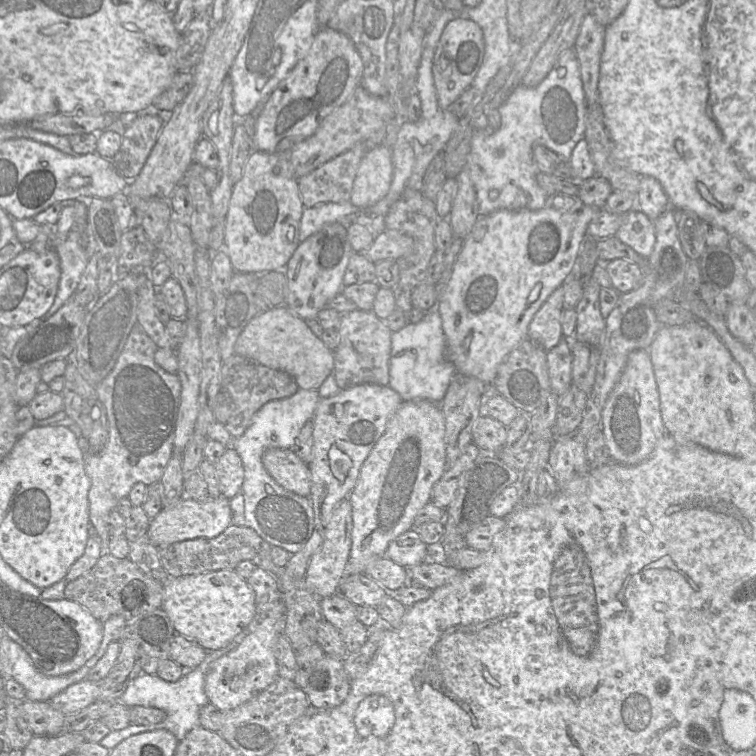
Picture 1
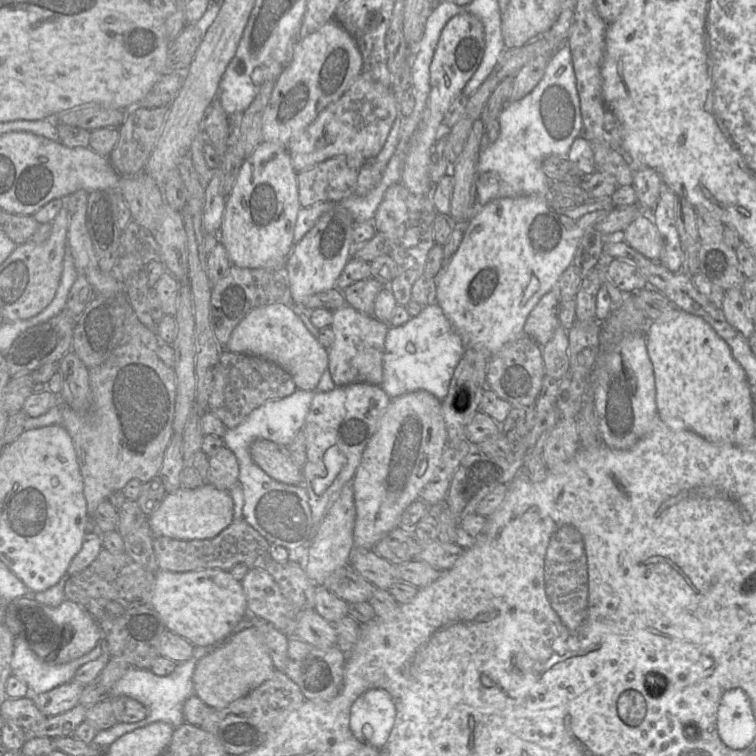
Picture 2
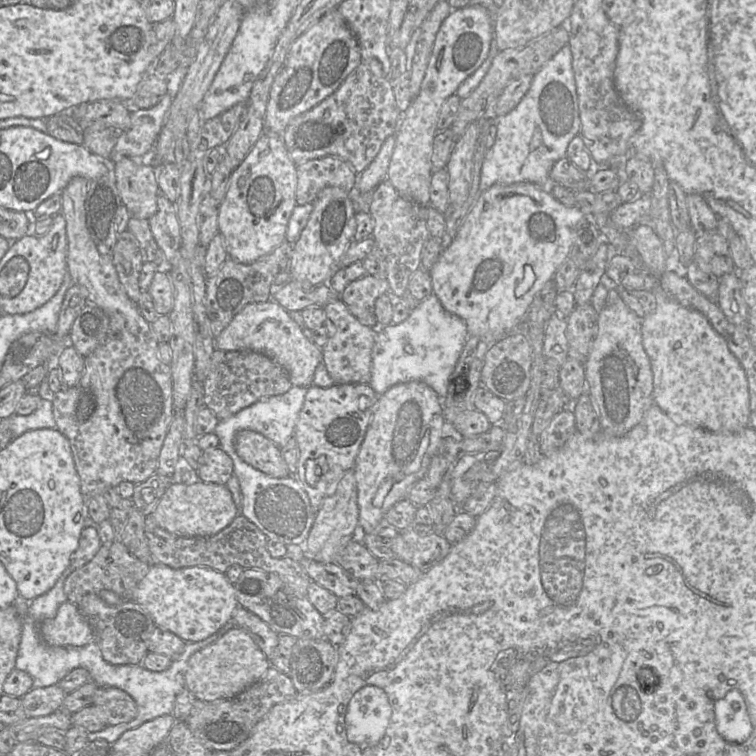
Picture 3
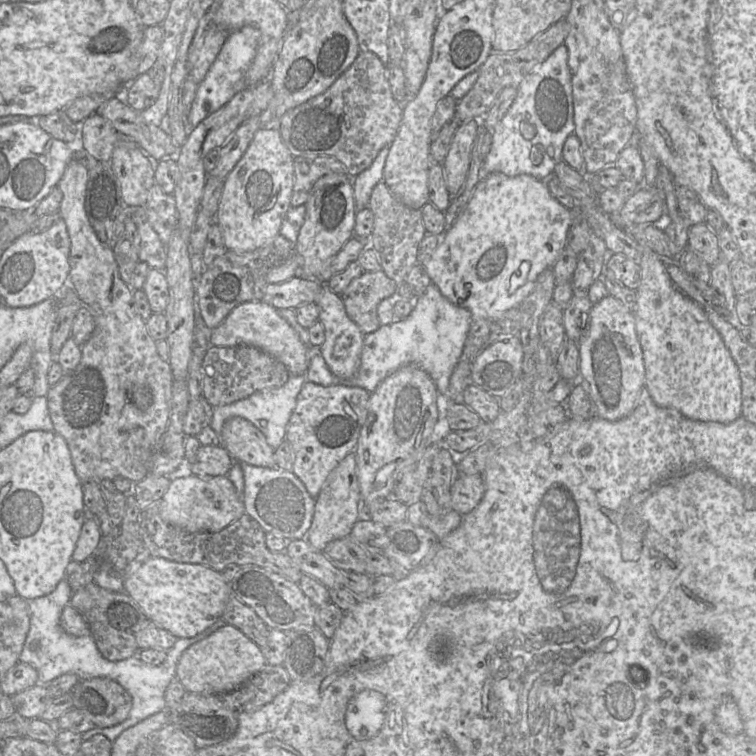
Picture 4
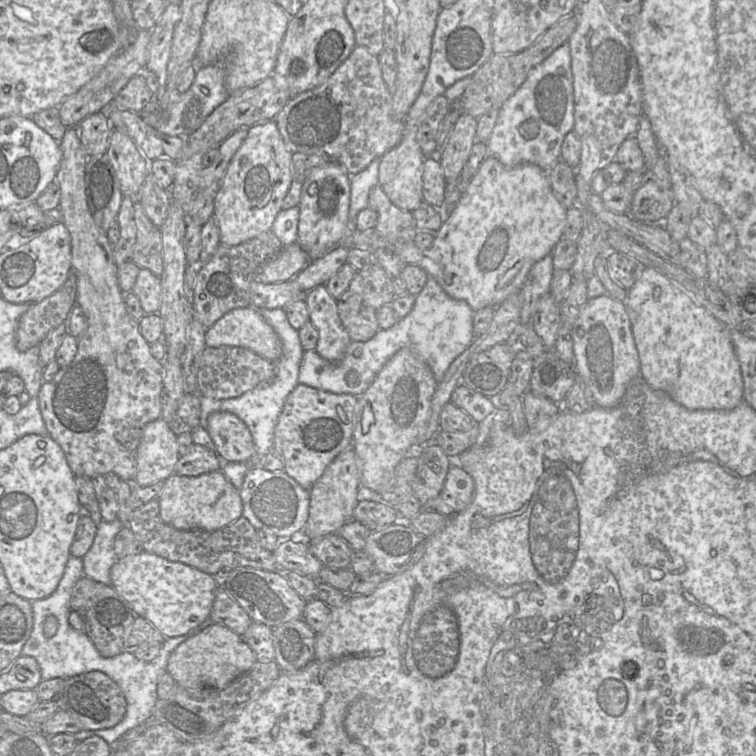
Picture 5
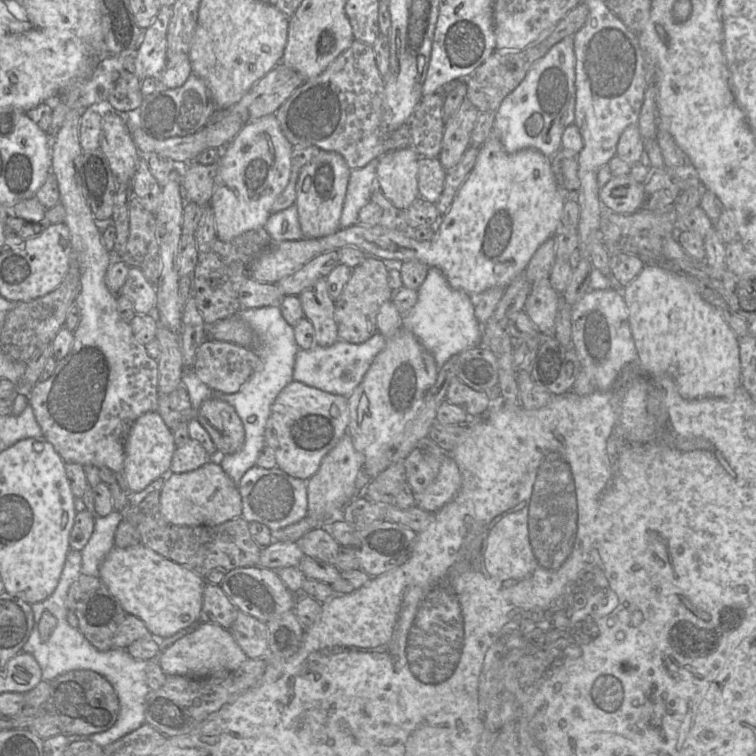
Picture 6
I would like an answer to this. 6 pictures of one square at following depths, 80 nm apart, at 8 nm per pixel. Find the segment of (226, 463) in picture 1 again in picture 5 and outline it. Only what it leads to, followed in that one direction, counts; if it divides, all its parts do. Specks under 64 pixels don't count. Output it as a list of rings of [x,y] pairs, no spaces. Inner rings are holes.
[[[193,444],[187,454],[179,457],[175,473],[185,476],[199,476],[221,470],[222,464],[222,460],[215,451]]]

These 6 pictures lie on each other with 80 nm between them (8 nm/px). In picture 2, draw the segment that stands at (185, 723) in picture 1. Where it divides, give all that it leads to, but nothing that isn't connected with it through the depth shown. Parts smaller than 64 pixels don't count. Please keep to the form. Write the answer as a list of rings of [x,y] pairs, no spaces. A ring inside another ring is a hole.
[[[229,634],[214,644],[194,646],[192,657],[185,662],[178,663],[176,669],[166,677],[157,676],[150,670],[131,667],[113,686],[112,697],[127,696],[138,701],[147,708],[147,717],[136,723],[117,723],[110,729],[99,731],[89,745],[109,747],[121,736],[159,721],[168,723],[174,728],[184,724],[185,721],[182,713],[184,702],[192,695],[195,695],[192,676],[196,663],[204,656],[224,647],[230,638],[231,635]]]

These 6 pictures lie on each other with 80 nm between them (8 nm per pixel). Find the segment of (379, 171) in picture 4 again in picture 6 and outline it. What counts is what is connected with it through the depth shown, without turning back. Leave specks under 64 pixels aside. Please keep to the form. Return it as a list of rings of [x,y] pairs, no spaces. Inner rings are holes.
[[[373,159],[362,168],[351,170],[346,197],[340,217],[340,228],[350,227],[358,222],[358,215],[376,187],[376,170],[379,159]]]

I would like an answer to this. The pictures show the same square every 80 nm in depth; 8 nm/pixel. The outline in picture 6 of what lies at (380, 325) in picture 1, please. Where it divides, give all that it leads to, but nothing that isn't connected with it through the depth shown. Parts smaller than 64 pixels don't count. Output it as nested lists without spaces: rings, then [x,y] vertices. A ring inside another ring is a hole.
[[[326,278],[318,279],[298,297],[304,317],[313,325],[316,344],[329,347],[336,343],[339,336],[334,319],[335,301],[328,294]]]

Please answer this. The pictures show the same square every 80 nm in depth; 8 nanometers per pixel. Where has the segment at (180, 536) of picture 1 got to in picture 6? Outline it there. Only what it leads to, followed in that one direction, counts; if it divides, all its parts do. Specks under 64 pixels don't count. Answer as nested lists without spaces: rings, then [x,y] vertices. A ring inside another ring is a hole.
[[[216,460],[196,470],[173,473],[160,491],[160,511],[166,521],[178,526],[216,526],[242,515],[238,486]]]

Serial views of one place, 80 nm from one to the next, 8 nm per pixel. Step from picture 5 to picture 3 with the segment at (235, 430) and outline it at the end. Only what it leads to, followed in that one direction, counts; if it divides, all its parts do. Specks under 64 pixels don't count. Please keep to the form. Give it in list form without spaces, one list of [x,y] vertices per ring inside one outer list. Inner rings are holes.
[[[241,430],[235,437],[237,455],[255,469],[274,478],[290,475],[283,459],[281,448],[262,434],[252,430]]]

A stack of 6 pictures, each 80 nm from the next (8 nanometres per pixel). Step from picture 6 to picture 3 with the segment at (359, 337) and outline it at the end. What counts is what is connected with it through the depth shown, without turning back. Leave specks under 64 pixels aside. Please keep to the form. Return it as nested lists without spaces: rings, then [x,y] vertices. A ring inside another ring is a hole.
[[[369,274],[351,282],[340,294],[350,313],[368,327],[378,328],[375,316],[376,300],[389,293],[387,279],[380,279]]]

